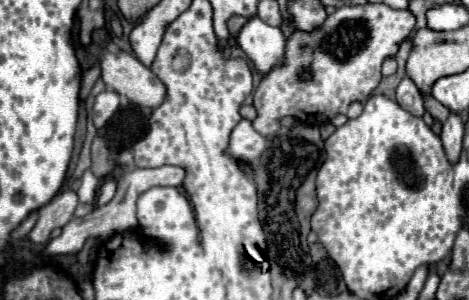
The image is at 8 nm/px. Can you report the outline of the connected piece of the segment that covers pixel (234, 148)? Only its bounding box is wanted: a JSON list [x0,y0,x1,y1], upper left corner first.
[226,120,268,162]

